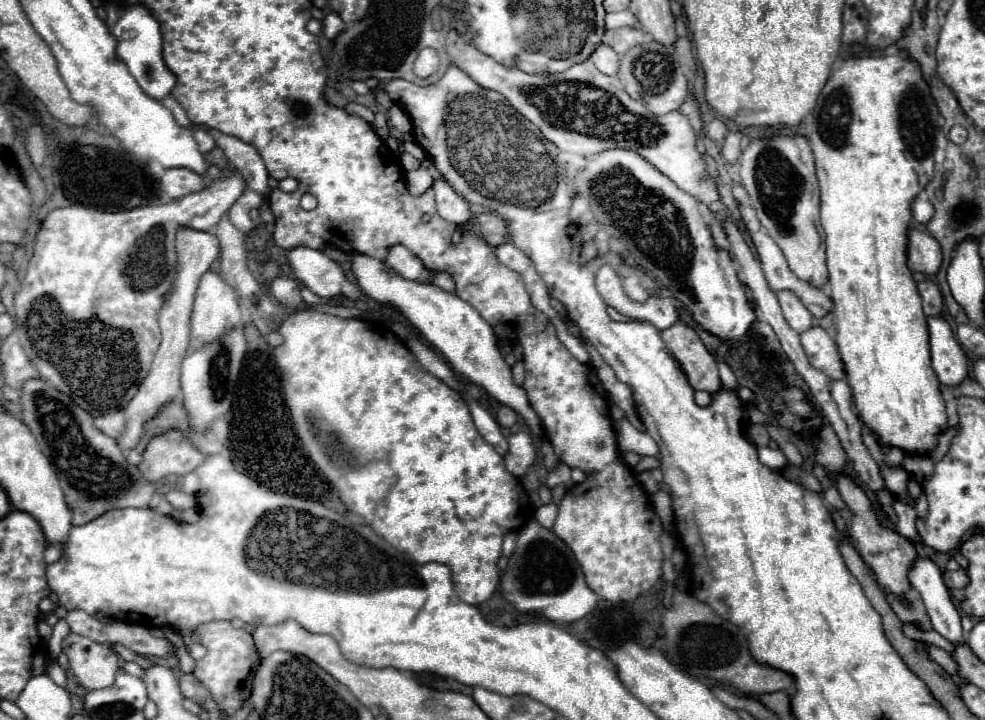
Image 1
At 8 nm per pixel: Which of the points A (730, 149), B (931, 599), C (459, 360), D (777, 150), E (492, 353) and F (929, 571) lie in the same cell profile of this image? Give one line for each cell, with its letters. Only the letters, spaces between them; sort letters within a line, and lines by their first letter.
A
B F
C E
D

